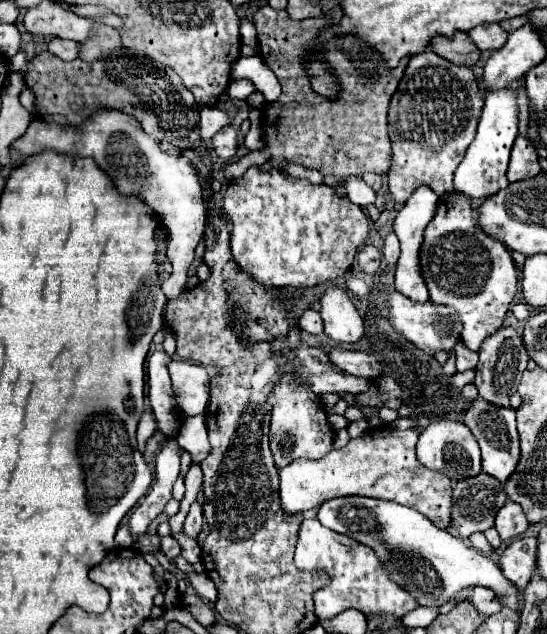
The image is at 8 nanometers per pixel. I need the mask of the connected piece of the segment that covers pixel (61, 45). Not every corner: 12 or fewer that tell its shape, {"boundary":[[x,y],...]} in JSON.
{"boundary":[[52,38],[48,50],[62,60],[80,56],[80,42]]}

